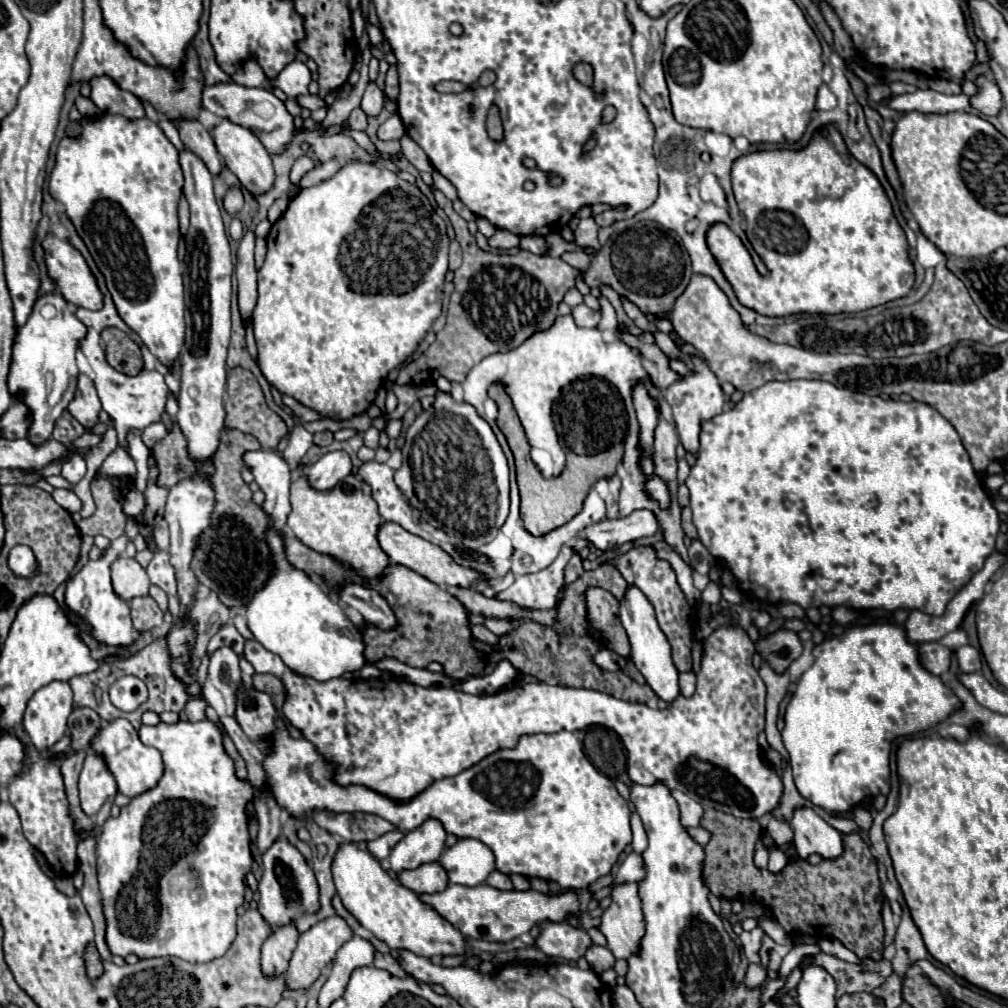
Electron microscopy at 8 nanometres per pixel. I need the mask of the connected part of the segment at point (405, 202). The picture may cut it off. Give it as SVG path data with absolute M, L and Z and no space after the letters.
M348 162L334 178L304 188L290 204L288 210L278 218L278 222L270 228L268 236L268 254L264 260L264 266L258 270L258 304L254 308L252 316L252 328L254 338L258 346L258 364L264 374L264 378L278 388L278 392L292 396L302 406L308 406L330 420L350 420L370 408L370 404L376 398L378 388L390 374L390 370L404 364L418 348L420 340L430 330L432 322L440 316L442 310L442 286L444 276L448 272L448 260L446 260L446 248L448 248L448 236L446 236L446 224L444 220L434 212L428 198L418 190L418 186L402 180L398 174L378 168L370 162Z

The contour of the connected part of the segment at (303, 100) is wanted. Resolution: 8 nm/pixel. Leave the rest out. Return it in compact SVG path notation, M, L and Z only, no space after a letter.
M298 96L296 98L298 100L298 104L302 106L302 108L308 108L308 110L318 110L318 108L322 108L322 106L326 106L324 104L324 100L320 100L318 96Z

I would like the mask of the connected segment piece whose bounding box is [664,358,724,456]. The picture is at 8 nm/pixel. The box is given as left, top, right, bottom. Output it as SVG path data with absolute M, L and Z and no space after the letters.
M692 358L692 360L694 360L694 372L684 376L676 384L672 384L670 388L666 388L664 398L672 408L672 416L674 416L682 446L686 448L686 452L696 456L696 452L700 448L700 444L698 444L700 426L704 420L710 420L724 410L724 394L722 394L722 388L720 388L716 374L706 366L706 362L702 358Z

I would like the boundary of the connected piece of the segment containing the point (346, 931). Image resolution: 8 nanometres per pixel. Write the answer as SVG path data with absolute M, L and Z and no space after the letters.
M334 914L334 916L330 916L330 918L324 918L322 922L314 924L314 926L308 928L306 932L302 932L300 938L298 938L298 946L296 946L294 954L292 954L288 974L286 974L288 988L294 988L294 990L298 990L298 988L310 988L312 982L320 976L322 968L328 966L328 964L334 960L338 948L340 948L344 942L348 942L352 936L354 936L352 928L350 928L350 926L346 924L346 920L340 918L338 914Z

